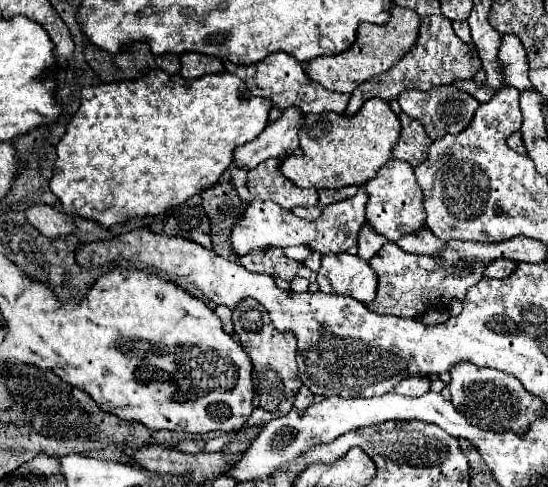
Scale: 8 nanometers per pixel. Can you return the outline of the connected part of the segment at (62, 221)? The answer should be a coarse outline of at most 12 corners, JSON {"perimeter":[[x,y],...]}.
{"perimeter":[[32,205],[26,219],[46,237],[76,231],[74,217]]}

